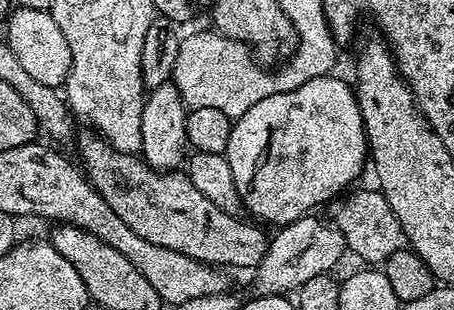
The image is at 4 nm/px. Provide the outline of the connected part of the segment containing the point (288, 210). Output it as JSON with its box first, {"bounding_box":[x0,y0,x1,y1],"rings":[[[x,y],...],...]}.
{"bounding_box":[226,77,370,228],"rings":[[[336,77],[306,80],[306,84],[290,92],[266,96],[266,100],[258,100],[250,112],[233,121],[226,157],[243,209],[249,210],[253,219],[261,218],[256,219],[261,223],[273,222],[273,227],[279,228],[299,218],[307,218],[315,211],[312,210],[315,206],[328,201],[331,203],[337,196],[343,195],[349,189],[347,186],[363,172],[370,151],[362,112],[355,89]]]}

